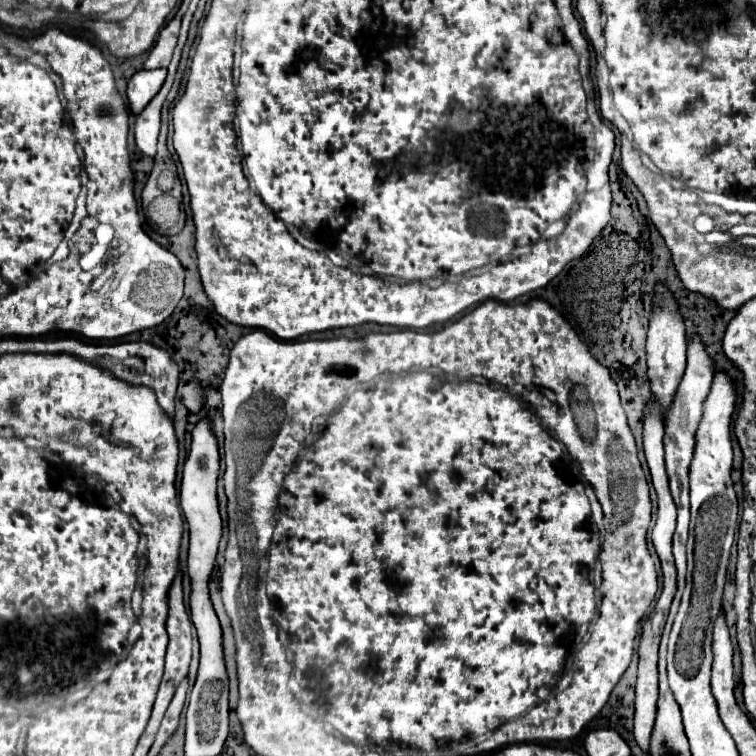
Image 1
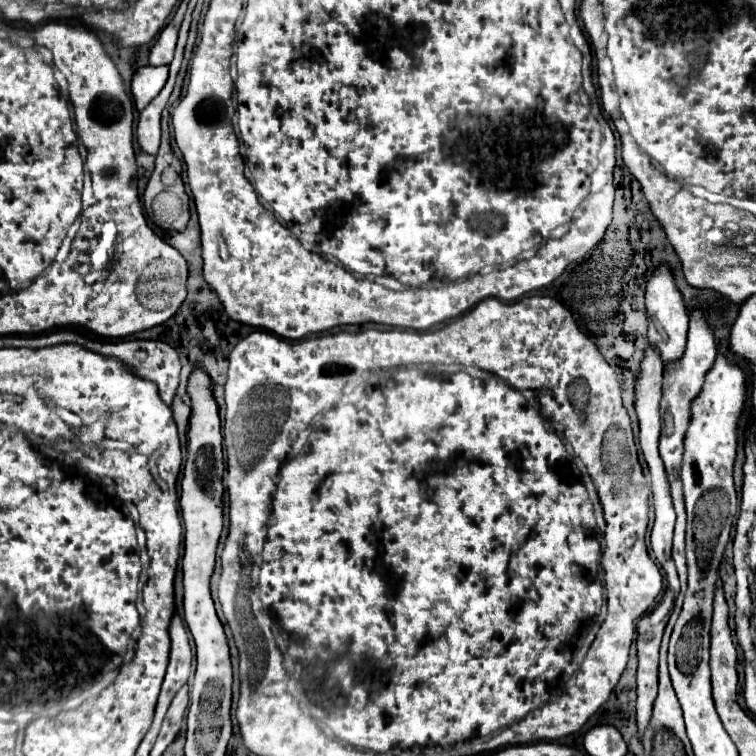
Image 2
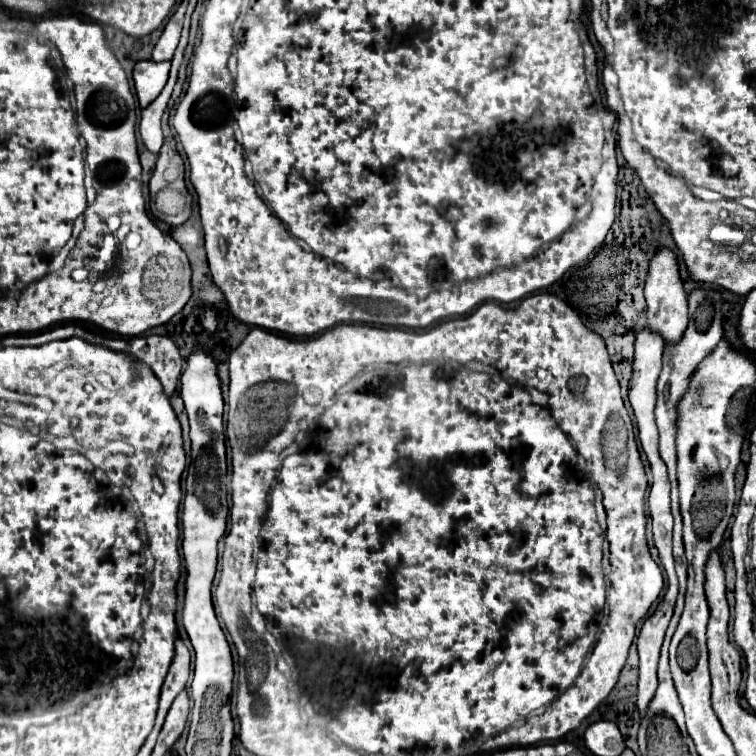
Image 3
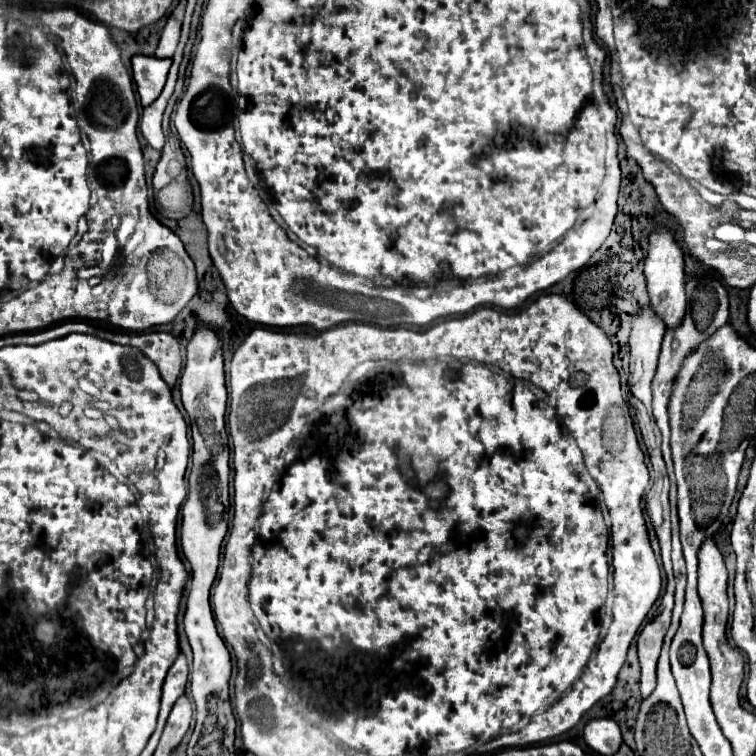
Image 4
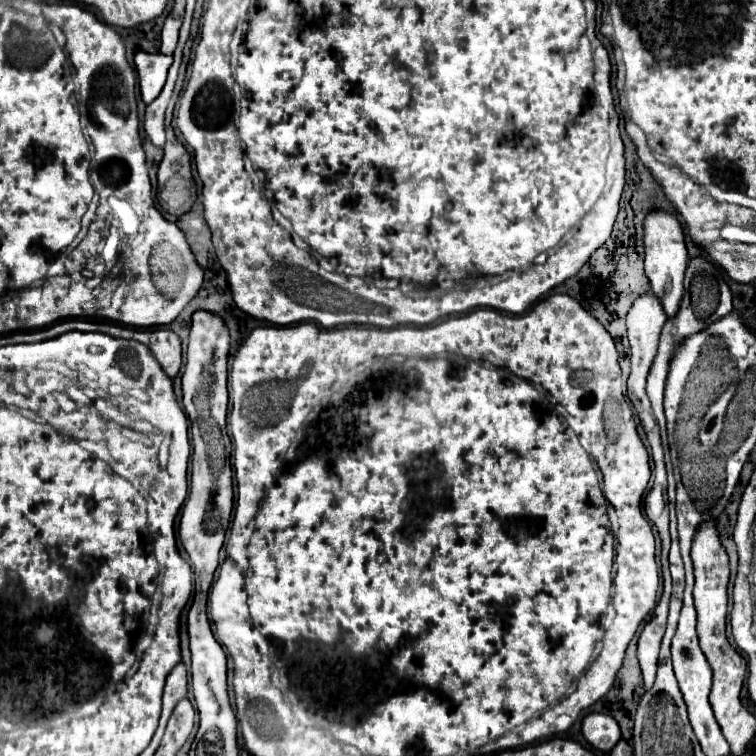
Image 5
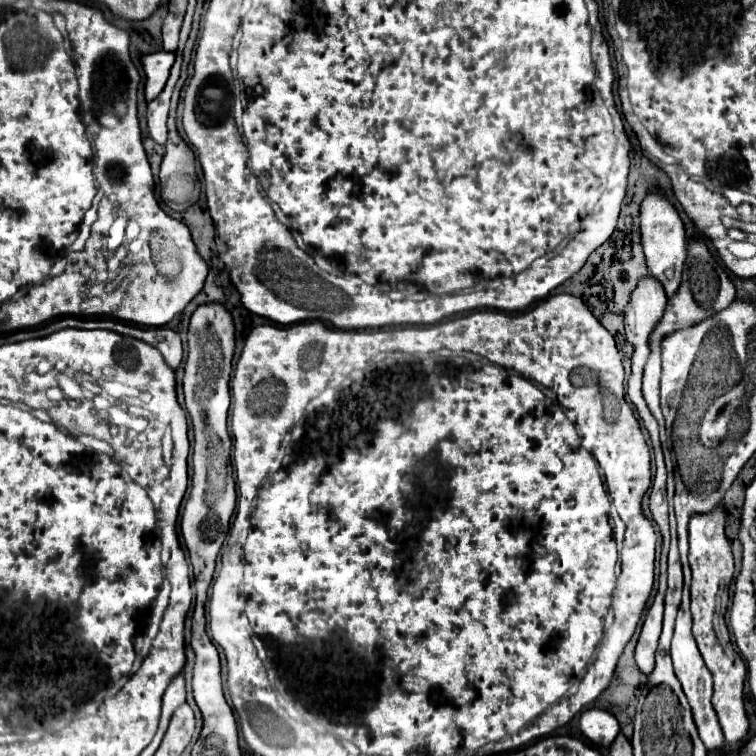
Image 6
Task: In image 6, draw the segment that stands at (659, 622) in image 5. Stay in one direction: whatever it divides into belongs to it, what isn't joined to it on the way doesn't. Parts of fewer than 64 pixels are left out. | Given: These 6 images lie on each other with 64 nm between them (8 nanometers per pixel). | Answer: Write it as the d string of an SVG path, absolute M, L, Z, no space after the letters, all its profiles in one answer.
M656 596L652 606L648 608L638 644L636 644L636 664L648 676L654 668L654 654L658 648L658 638L662 632L662 616L664 616L664 596Z

